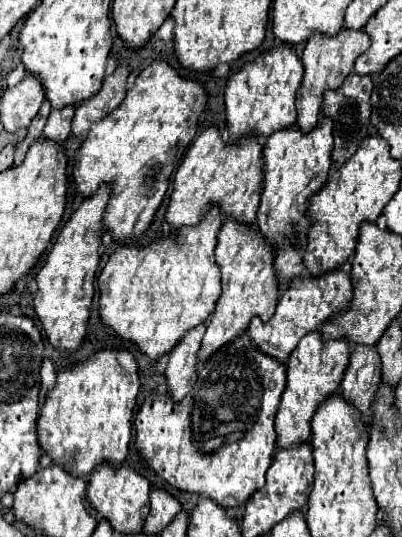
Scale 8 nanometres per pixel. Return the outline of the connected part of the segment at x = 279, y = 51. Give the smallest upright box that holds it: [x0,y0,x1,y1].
[225,46,303,138]

